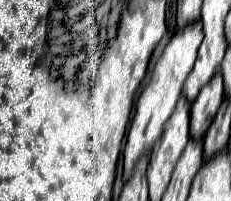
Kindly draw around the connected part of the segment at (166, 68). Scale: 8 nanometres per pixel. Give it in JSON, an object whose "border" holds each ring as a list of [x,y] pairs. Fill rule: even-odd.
{"border":[[[194,22],[194,24],[188,24],[186,28],[180,28],[168,42],[168,46],[164,48],[160,60],[156,62],[154,66],[154,72],[152,72],[152,78],[148,82],[148,86],[144,88],[144,92],[140,94],[138,102],[136,102],[136,112],[134,112],[134,118],[132,118],[132,126],[128,130],[128,136],[126,136],[126,146],[124,146],[124,176],[130,176],[136,160],[152,150],[154,142],[160,138],[162,130],[164,130],[164,122],[170,118],[174,106],[176,106],[176,100],[182,92],[182,84],[190,72],[190,68],[194,66],[194,60],[196,60],[196,52],[198,52],[198,46],[202,44],[202,24],[200,22]]]}

